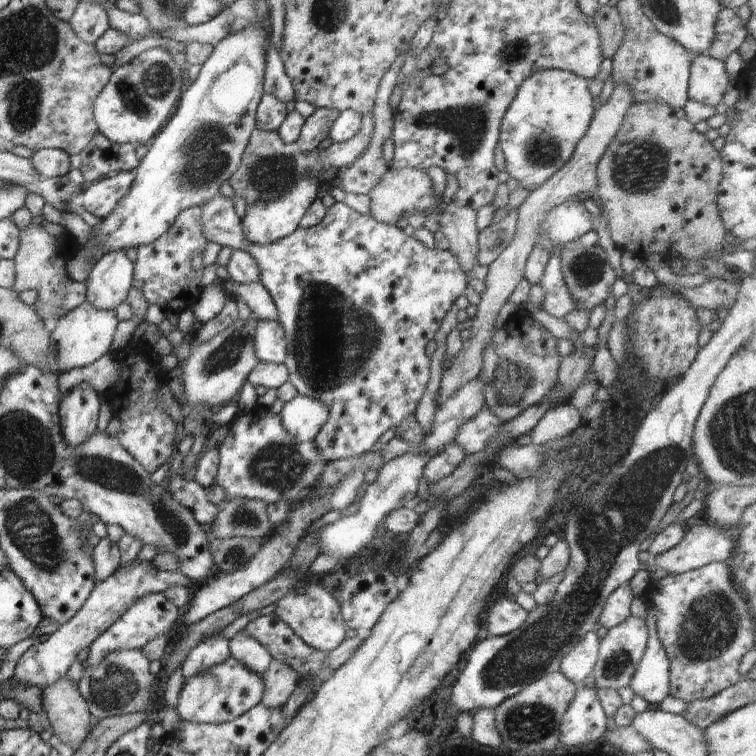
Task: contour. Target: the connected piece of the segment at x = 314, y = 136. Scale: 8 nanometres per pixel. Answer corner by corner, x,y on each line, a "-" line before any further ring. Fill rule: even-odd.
316,108
314,114
306,118
302,134
300,134
300,138
296,140
295,144
304,148
304,152
313,152
328,137
328,132
330,132
338,114
340,114
338,110

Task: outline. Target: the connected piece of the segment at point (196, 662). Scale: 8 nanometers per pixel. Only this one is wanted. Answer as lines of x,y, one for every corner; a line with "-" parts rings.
217,634
208,636
200,644
194,646
188,654
188,658
182,662
182,675
185,680
196,676
196,674
206,672
208,668
212,669
230,658
229,641

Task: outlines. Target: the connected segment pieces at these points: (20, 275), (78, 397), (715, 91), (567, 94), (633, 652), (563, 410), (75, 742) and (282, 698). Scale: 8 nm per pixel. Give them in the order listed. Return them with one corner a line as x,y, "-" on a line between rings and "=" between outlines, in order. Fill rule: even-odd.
29,224
25,230
20,230
19,248
13,259
16,264
16,282
11,289
17,293
24,290
38,292
33,306
50,325
55,325
67,312
86,301
86,281
76,282
67,272
68,259
79,252
81,245
64,229
58,236
53,236
42,225
=
88,383
78,384
62,395
59,425
66,444
84,446
84,442
97,431
101,399
=
706,53
697,54
693,58
689,70
688,98
711,107
718,106
728,84
733,82
726,72
724,62
=
546,69
534,72
520,84
502,118
499,143
506,159
505,171
528,191
542,186
570,160
590,126
595,108
588,91
589,80
569,71
=
632,615
626,618
622,624
611,628
608,634
600,639
598,660
592,671
596,688
613,688
617,691
628,688
632,682
632,676
636,672
636,666
640,664
646,650
648,637
645,621
=
569,403
550,408
531,431
533,444
546,444
562,436
572,435
585,422
576,408
=
64,675
53,685
41,689
41,703
53,734
76,750
92,728
91,714
77,683
=
273,659
263,676
264,696
261,703
266,708
281,709
296,690
299,679
292,668

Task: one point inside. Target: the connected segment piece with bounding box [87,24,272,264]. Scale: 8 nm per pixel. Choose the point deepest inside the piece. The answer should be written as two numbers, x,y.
200,148

